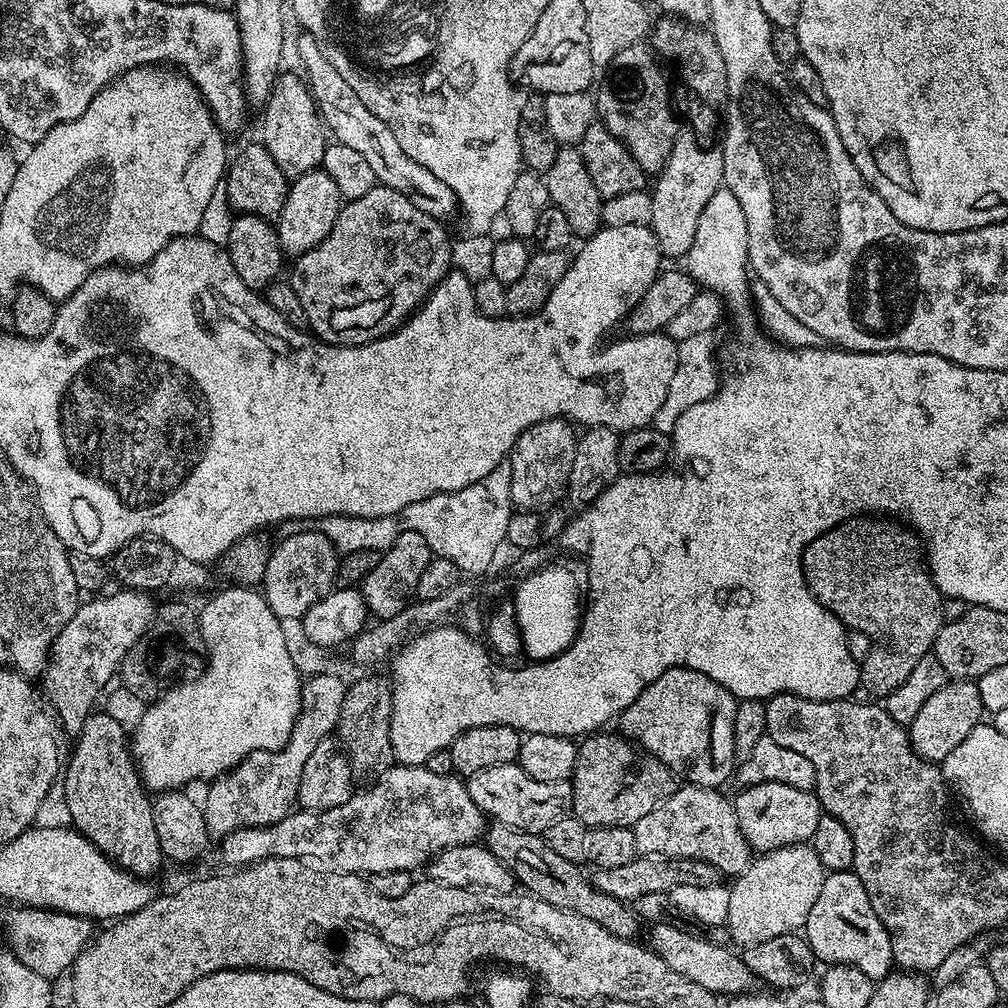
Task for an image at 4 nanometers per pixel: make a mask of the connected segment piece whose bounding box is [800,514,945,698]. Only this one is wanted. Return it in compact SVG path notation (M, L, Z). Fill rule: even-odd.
M876 514L856 516L853 520L843 520L806 545L800 565L804 567L804 581L812 591L812 597L822 607L837 614L852 612L854 619L864 620L862 629L872 645L860 664L860 684L866 686L869 697L887 698L895 688L902 686L902 682L906 682L910 670L918 666L921 658L932 652L940 625L945 623L945 597L941 596L932 580L920 537L895 518L881 518Z

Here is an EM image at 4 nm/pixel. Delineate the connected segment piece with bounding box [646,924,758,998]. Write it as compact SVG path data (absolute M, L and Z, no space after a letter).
M653 924L647 929L647 947L651 948L674 974L682 974L682 978L690 978L690 982L698 982L698 986L706 986L706 990L715 992L717 997L731 998L745 995L757 987L758 981L750 969L746 966L743 955L731 947L723 948L704 936L695 936L695 931L683 932L678 926L666 926L665 924Z

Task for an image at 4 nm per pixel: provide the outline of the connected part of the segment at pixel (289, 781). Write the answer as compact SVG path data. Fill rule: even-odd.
M312 676L309 680L307 677L300 689L302 711L300 717L296 719L295 726L292 727L292 737L276 752L251 752L236 767L231 768L224 775L216 777L207 785L208 797L202 800L202 807L206 826L213 837L223 838L239 828L266 827L286 818L293 811L294 805L297 803L298 786L302 782L302 766L306 766L306 758L310 758L314 746L318 746L320 740L329 739L335 733L345 691L345 681L340 681L336 676Z

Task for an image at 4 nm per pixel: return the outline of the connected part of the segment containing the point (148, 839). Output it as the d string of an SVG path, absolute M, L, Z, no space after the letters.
M93 711L84 720L84 725L80 727L78 735L75 737L76 749L71 749L70 755L66 760L66 767L62 772L62 784L64 780L64 804L68 807L68 816L71 827L76 831L81 832L86 839L102 854L106 854L109 860L114 861L119 868L127 868L129 872L141 878L152 878L156 871L159 870L160 864L165 863L164 855L162 854L162 846L158 842L158 830L154 830L154 814L152 813L152 800L149 793L146 791L144 781L140 779L140 773L136 766L136 761L130 751L130 736L124 728L111 716L108 712Z

